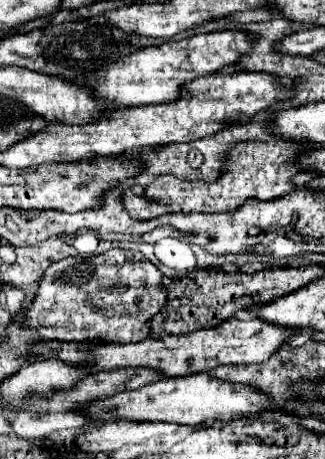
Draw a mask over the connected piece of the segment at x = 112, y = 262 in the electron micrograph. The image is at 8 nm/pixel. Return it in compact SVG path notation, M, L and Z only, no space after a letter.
M112 248L92 258L64 258L52 264L40 282L26 324L38 328L46 340L128 344L150 336L150 320L166 302L164 274L140 252Z

